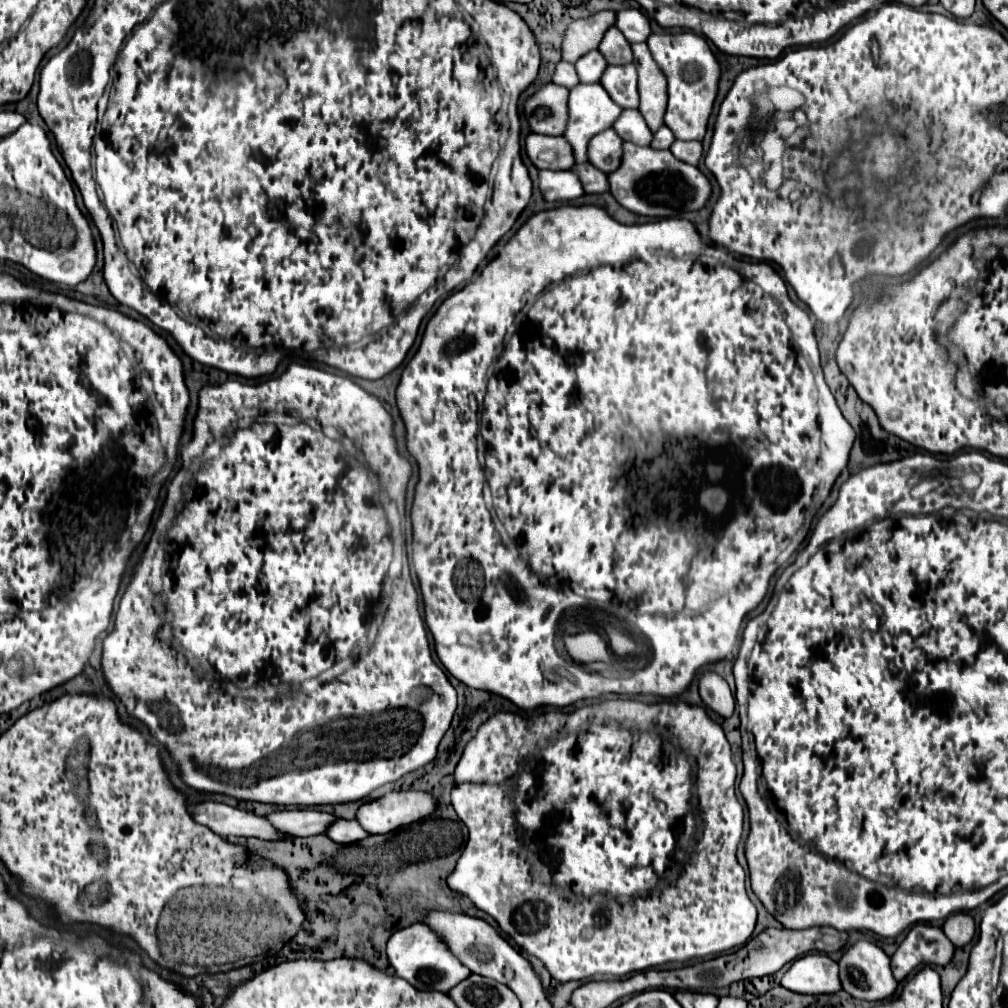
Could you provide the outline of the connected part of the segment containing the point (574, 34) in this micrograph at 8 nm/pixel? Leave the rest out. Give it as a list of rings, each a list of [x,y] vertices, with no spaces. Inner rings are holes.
[[[604,10],[568,24],[562,40],[562,60],[576,62],[586,52],[598,48],[604,32],[614,24],[614,16],[612,10]]]

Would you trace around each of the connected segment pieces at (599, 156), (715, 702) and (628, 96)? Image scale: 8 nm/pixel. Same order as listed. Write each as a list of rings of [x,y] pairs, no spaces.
[[[612,128],[596,134],[596,138],[588,142],[588,162],[600,168],[604,174],[614,172],[620,166],[620,156],[622,138]]]
[[[706,670],[700,676],[698,692],[700,692],[702,702],[710,710],[714,710],[716,714],[728,718],[734,712],[734,698],[732,698],[730,686],[726,684],[726,680],[720,674],[716,674],[712,670]]]
[[[632,64],[608,66],[600,84],[610,94],[610,98],[622,108],[638,108],[638,90],[636,90],[636,68]]]

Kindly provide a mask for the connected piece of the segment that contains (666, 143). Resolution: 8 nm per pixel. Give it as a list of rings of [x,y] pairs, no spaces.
[[[662,126],[658,132],[654,132],[654,138],[652,138],[652,148],[660,148],[660,150],[666,150],[666,148],[670,148],[670,144],[676,140],[676,138],[672,138],[674,134],[670,132],[670,128],[668,126]]]

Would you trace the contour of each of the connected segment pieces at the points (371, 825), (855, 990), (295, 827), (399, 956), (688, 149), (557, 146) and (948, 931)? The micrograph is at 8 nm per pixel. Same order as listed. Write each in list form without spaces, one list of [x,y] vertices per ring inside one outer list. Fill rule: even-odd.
[[[390,792],[362,804],[356,812],[356,822],[368,834],[386,834],[428,816],[434,808],[434,798],[426,792]]]
[[[858,940],[856,944],[852,944],[842,958],[838,960],[838,968],[840,968],[840,982],[842,988],[860,1000],[868,1000],[868,1002],[876,1002],[876,1000],[884,1000],[888,996],[892,996],[892,992],[896,990],[898,982],[892,976],[890,970],[890,958],[884,954],[884,950],[868,940]]]
[[[280,810],[270,812],[268,822],[288,836],[316,836],[324,834],[324,828],[336,820],[336,816],[318,810]]]
[[[420,922],[394,932],[388,940],[386,954],[396,974],[406,982],[410,982],[416,990],[448,992],[452,986],[462,982],[470,974],[470,970],[464,968],[456,956],[452,956],[446,944],[426,924],[420,924]]]
[[[676,140],[676,142],[672,144],[670,152],[672,152],[676,158],[684,160],[686,164],[696,166],[696,164],[698,164],[698,160],[700,160],[700,156],[702,156],[702,144],[700,144],[700,142],[696,142],[696,140],[694,140],[694,142]]]
[[[528,134],[526,154],[539,170],[568,170],[574,164],[572,148],[562,136]]]
[[[954,914],[944,922],[942,930],[954,946],[964,946],[974,936],[974,918],[970,914]]]

